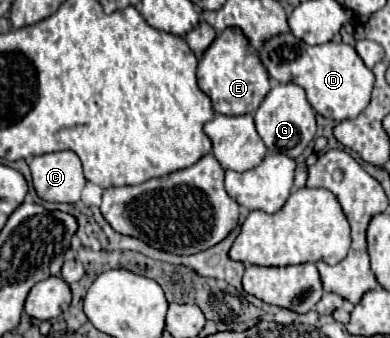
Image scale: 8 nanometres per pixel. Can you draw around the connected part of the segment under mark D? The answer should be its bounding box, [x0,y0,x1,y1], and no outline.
[258,32,374,122]

